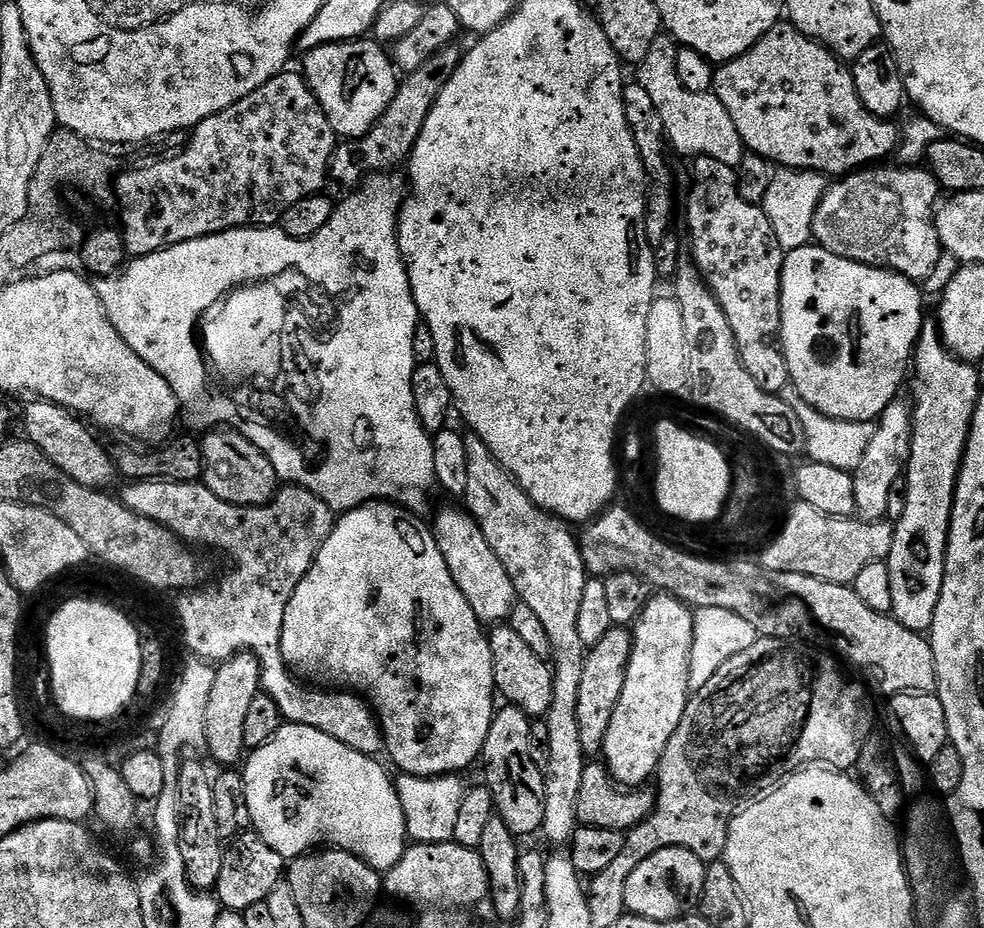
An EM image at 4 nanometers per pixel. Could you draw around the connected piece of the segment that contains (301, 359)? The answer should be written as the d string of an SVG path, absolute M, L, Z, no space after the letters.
M373 174L365 179L362 186L344 201L335 205L330 222L318 230L318 234L309 236L306 240L299 240L293 236L287 236L283 230L276 226L249 226L247 228L232 228L229 232L219 232L206 238L198 238L190 242L175 244L172 248L163 248L161 252L155 252L149 256L142 256L133 259L119 274L105 276L95 281L94 287L102 306L106 310L108 320L118 330L118 334L174 390L174 394L180 403L180 411L183 419L188 419L196 428L212 430L217 426L231 426L235 431L243 436L246 430L242 430L242 422L248 418L254 418L260 414L260 406L252 408L244 406L250 402L234 402L242 404L240 408L232 408L230 402L218 396L210 396L206 388L206 378L204 370L200 364L200 354L202 350L198 346L198 340L192 342L192 334L198 334L198 322L206 314L204 308L218 298L226 288L228 288L228 308L266 308L262 304L262 298L266 298L266 288L264 288L264 274L272 274L272 452L268 457L270 462L276 467L276 475L281 481L292 486L299 486L310 490L315 496L321 496L333 510L333 513L343 514L351 508L358 508L361 504L369 502L395 502L417 514L423 513L423 508L428 504L428 495L436 484L434 474L434 446L432 436L422 426L418 418L418 410L414 406L414 390L412 389L412 375L418 363L416 357L416 327L421 327L420 311L414 302L414 294L410 286L408 277L408 266L406 257L400 253L400 210L402 207L402 193L406 184L400 180L396 174Z

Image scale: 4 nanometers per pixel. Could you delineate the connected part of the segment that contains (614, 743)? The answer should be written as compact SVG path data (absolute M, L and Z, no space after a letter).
M656 594L641 609L635 621L626 682L622 686L622 694L618 698L614 718L610 718L610 730L606 730L602 753L602 760L608 769L609 776L621 786L644 786L655 777L656 767L660 764L662 754L670 738L678 730L678 722L682 722L682 714L690 699L688 659L694 636L693 615L693 609L677 600L676 597Z

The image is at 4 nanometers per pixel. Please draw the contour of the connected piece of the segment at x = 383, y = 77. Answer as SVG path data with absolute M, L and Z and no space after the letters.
M372 38L318 46L303 57L302 75L315 93L337 137L359 140L382 118L398 87L398 69L385 45Z

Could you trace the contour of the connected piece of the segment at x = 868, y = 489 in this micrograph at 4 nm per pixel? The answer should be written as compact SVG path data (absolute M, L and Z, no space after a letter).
M897 398L884 413L878 417L878 423L873 427L870 446L866 446L866 454L862 454L862 462L854 469L854 500L856 511L863 519L882 520L887 517L890 490L894 482L905 475L908 459L912 453L912 413L913 409L903 404L903 399Z

